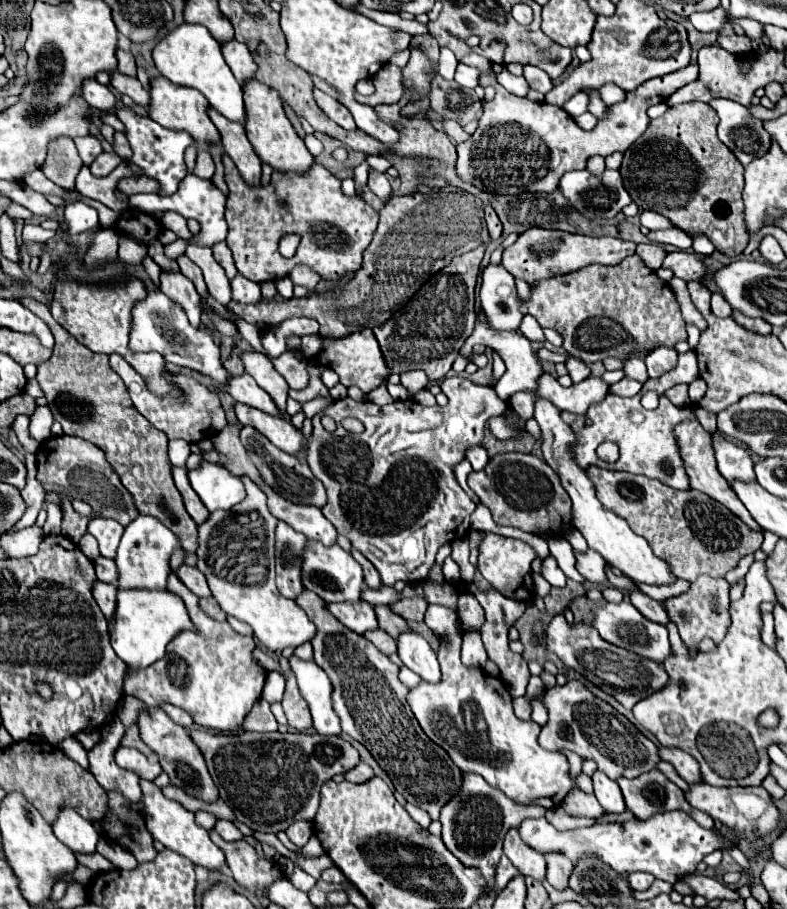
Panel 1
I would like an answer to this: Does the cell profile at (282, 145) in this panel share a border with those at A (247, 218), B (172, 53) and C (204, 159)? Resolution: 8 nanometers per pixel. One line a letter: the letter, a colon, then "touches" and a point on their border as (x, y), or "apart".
A: touches (294, 170)
B: touches (243, 104)
C: apart

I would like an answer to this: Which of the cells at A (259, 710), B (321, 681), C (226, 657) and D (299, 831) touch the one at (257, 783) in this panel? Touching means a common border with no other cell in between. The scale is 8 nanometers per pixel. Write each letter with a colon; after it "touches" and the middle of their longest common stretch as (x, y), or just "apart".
A: touches (258, 731)
B: touches (328, 734)
C: touches (216, 731)
D: touches (297, 821)

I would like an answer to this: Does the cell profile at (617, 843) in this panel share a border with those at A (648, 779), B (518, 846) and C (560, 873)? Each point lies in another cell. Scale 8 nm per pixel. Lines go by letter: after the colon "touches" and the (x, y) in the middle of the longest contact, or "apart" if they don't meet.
A: touches (681, 811)
B: touches (529, 845)
C: touches (562, 853)

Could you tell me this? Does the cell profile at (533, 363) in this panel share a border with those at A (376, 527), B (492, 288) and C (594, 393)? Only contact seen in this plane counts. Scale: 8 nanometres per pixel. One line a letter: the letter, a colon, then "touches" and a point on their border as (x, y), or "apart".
A: touches (497, 394)
B: touches (494, 327)
C: touches (537, 383)

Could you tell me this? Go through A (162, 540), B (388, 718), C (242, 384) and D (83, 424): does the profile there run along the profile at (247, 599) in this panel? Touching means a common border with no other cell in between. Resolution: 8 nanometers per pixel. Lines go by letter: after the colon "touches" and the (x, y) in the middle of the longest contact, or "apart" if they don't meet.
A: apart
B: touches (307, 617)
C: apart
D: touches (197, 538)

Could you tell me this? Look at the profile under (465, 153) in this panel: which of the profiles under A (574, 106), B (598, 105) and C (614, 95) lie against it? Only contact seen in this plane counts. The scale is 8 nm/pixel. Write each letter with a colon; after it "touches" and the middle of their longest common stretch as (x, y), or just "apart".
A: touches (567, 113)
B: touches (606, 114)
C: touches (620, 101)

